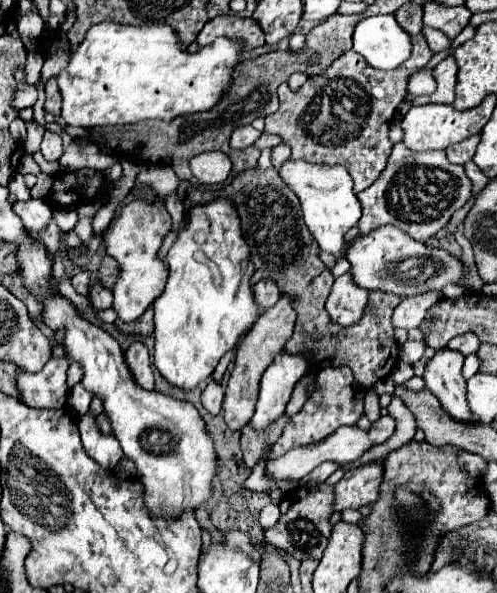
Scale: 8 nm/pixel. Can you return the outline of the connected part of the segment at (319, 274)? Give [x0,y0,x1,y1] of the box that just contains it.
[177,167,401,389]

